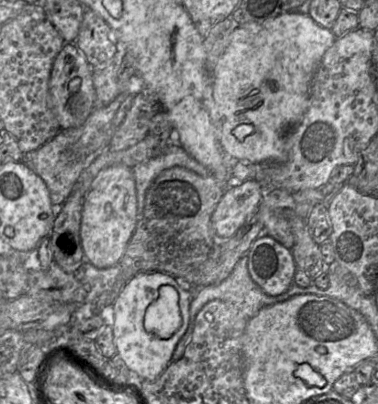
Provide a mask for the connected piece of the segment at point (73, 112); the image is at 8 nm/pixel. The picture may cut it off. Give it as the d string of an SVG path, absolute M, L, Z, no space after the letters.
M75 42L65 43L55 57L49 79L49 95L61 130L81 126L95 109L92 69Z

